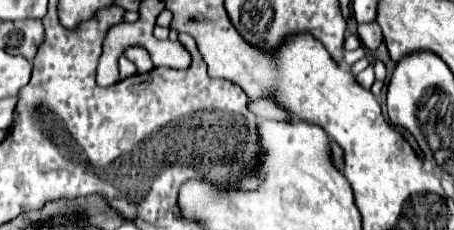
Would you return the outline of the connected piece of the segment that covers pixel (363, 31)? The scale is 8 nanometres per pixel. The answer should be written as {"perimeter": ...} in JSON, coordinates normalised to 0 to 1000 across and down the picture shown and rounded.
{"perimeter":[[[830,96],[826,104],[791,104],[791,165],[804,209],[830,217],[830,200],[844,183],[844,139]]]}

